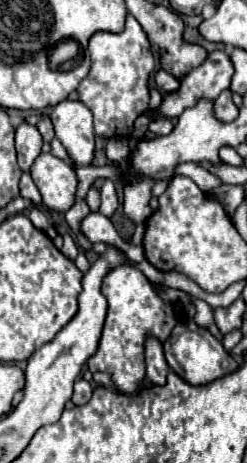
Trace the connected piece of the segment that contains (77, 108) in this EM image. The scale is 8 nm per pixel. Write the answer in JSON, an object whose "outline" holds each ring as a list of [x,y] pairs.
{"outline":[[[61,101],[51,111],[57,139],[69,151],[73,165],[89,165],[95,149],[93,115],[81,101]]]}

